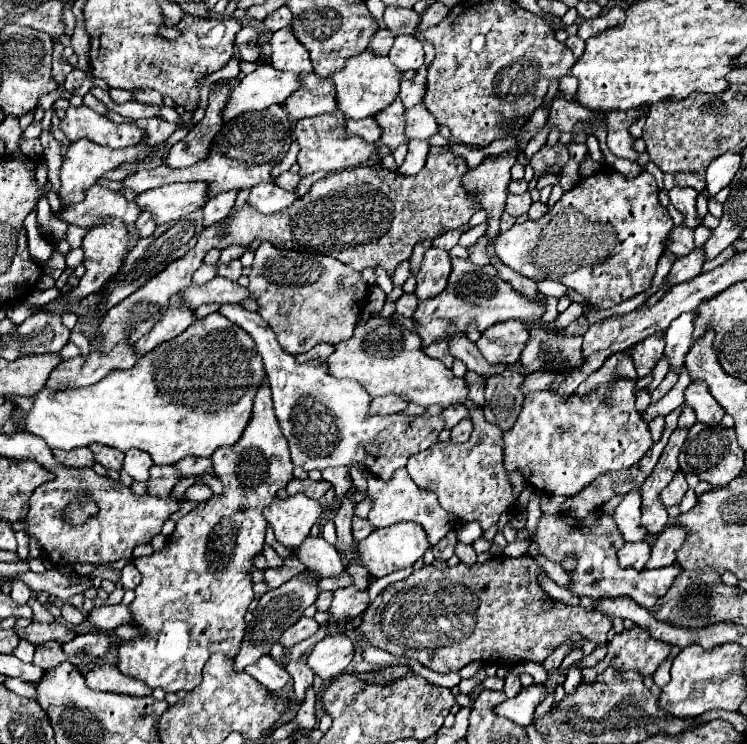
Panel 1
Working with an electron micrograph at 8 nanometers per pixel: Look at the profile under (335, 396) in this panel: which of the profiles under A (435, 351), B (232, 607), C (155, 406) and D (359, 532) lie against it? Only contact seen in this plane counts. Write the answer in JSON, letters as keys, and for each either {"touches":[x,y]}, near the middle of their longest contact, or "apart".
{"A":"apart","B":{"touches":[279,423]},"C":{"touches":[250,337]},"D":"apart"}

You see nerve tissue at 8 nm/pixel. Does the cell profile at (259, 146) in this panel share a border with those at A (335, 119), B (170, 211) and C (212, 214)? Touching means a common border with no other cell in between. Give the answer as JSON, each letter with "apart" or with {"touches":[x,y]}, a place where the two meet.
{"A":{"touches":[291,131]},"B":{"touches":[179,182]},"C":{"touches":[223,192]}}

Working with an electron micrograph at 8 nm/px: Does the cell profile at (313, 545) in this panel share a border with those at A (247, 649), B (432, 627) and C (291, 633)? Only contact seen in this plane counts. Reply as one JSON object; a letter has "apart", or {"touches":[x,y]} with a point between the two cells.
{"A":{"touches":[312,573]},"B":"apart","C":"apart"}

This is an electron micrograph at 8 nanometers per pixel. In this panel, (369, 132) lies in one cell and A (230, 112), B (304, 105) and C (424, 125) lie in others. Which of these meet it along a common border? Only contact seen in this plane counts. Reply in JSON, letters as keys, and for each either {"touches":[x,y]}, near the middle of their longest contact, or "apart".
{"A":"apart","B":"apart","C":"apart"}

